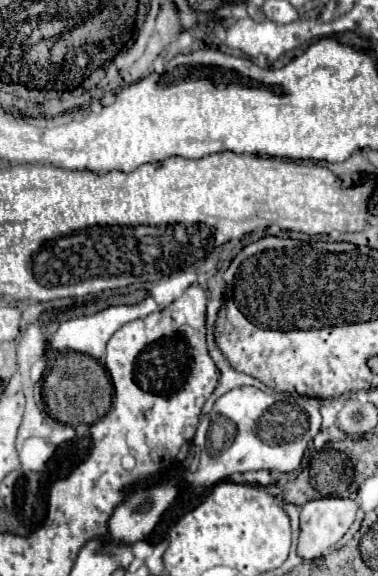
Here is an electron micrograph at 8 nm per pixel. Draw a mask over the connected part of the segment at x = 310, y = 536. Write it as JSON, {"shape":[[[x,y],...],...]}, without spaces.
{"shape":[[[322,497],[322,499],[308,501],[300,513],[302,533],[300,533],[300,543],[298,543],[298,555],[304,559],[322,557],[352,527],[356,519],[356,511],[358,511],[358,503],[348,497]]]}

